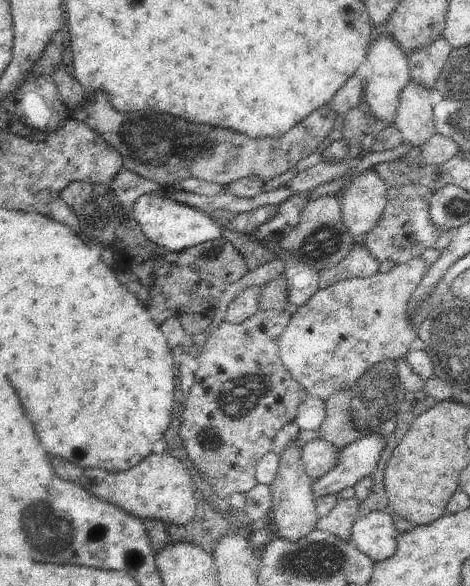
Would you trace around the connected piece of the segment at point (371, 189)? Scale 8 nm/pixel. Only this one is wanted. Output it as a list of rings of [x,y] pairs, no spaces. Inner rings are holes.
[[[367,170],[361,174],[348,185],[340,201],[346,231],[353,237],[353,244],[357,245],[365,244],[368,232],[375,228],[383,214],[389,184],[389,182],[383,182],[375,170]]]

